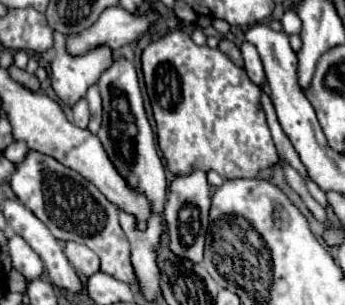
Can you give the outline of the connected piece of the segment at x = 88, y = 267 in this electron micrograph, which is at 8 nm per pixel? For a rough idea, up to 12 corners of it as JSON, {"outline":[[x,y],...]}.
{"outline":[[68,241],[66,259],[90,277],[100,271],[100,259],[86,245]]}

